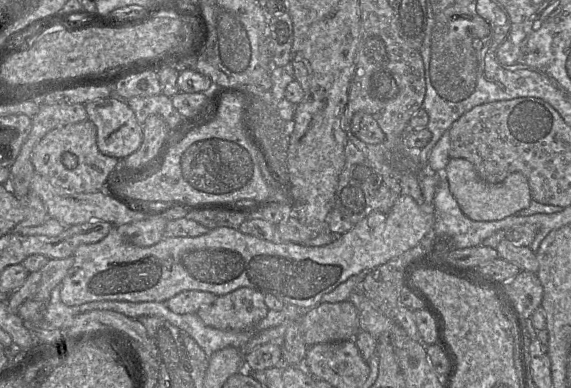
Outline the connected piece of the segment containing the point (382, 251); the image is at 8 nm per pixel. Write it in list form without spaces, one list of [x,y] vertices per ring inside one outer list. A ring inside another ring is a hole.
[[[427,164],[427,172],[421,173],[415,171],[415,174],[417,174],[420,179],[420,187],[425,200],[423,204],[419,205],[410,196],[401,195],[398,197],[398,199],[395,201],[394,205],[389,211],[371,212],[360,222],[355,224],[350,231],[342,234],[335,241],[324,246],[305,246],[303,244],[297,244],[292,242],[273,243],[271,241],[263,240],[249,234],[243,234],[238,229],[233,229],[228,227],[216,227],[214,229],[211,229],[208,233],[197,237],[168,237],[168,238],[163,238],[162,240],[160,240],[159,242],[157,242],[152,246],[140,247],[140,246],[133,245],[127,241],[124,241],[121,235],[118,233],[117,226],[113,226],[109,234],[99,242],[92,243],[92,244],[82,244],[75,250],[73,254],[74,263],[61,282],[61,290],[60,290],[61,301],[67,306],[81,305],[86,302],[102,301],[102,300],[117,300],[117,301],[128,301],[128,302],[164,302],[183,291],[189,291],[189,290],[206,291],[206,292],[211,292],[218,297],[230,293],[238,288],[247,287],[247,288],[252,288],[254,290],[257,290],[264,295],[271,294],[276,298],[278,298],[280,301],[282,301],[284,304],[293,304],[302,310],[310,309],[316,306],[318,303],[320,303],[320,300],[323,295],[331,292],[339,284],[346,281],[349,277],[358,275],[360,273],[367,273],[368,271],[414,248],[425,237],[425,235],[427,235],[433,229],[434,227],[433,200],[435,197],[437,186],[443,176],[443,172],[430,171],[428,169],[428,164]]]

